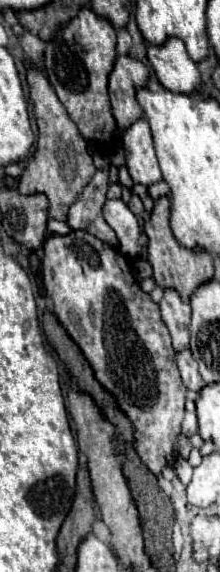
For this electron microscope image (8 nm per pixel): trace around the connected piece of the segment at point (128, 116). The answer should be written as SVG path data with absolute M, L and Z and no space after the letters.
M119 55L109 77L109 99L117 125L125 131L137 119L143 119L143 109L135 99L137 89L149 83L149 69L133 59Z

